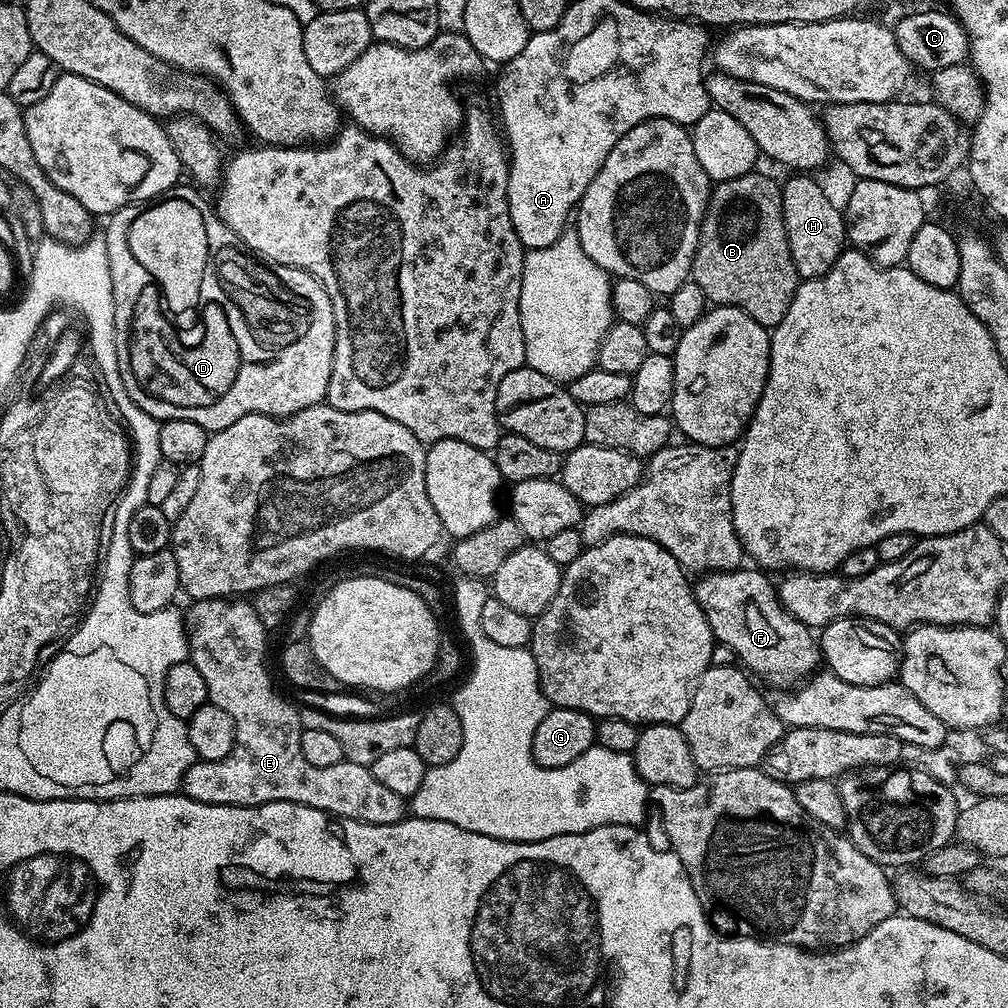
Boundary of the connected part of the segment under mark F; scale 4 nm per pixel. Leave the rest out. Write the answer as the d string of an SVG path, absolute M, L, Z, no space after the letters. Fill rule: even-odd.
M748 567L701 575L694 584L696 601L702 606L702 614L706 614L706 622L710 622L713 637L730 646L730 650L736 652L737 661L753 677L784 684L780 686L795 685L821 667L822 653L817 637L813 629L798 622L798 618L783 608L777 585L771 584L759 567Z

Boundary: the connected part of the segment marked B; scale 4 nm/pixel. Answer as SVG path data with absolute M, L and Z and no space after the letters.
M760 170L747 172L742 178L719 181L711 189L700 223L690 277L702 286L709 305L740 308L769 330L786 318L796 288L802 283L794 258L790 258L780 189L779 183L763 176Z

